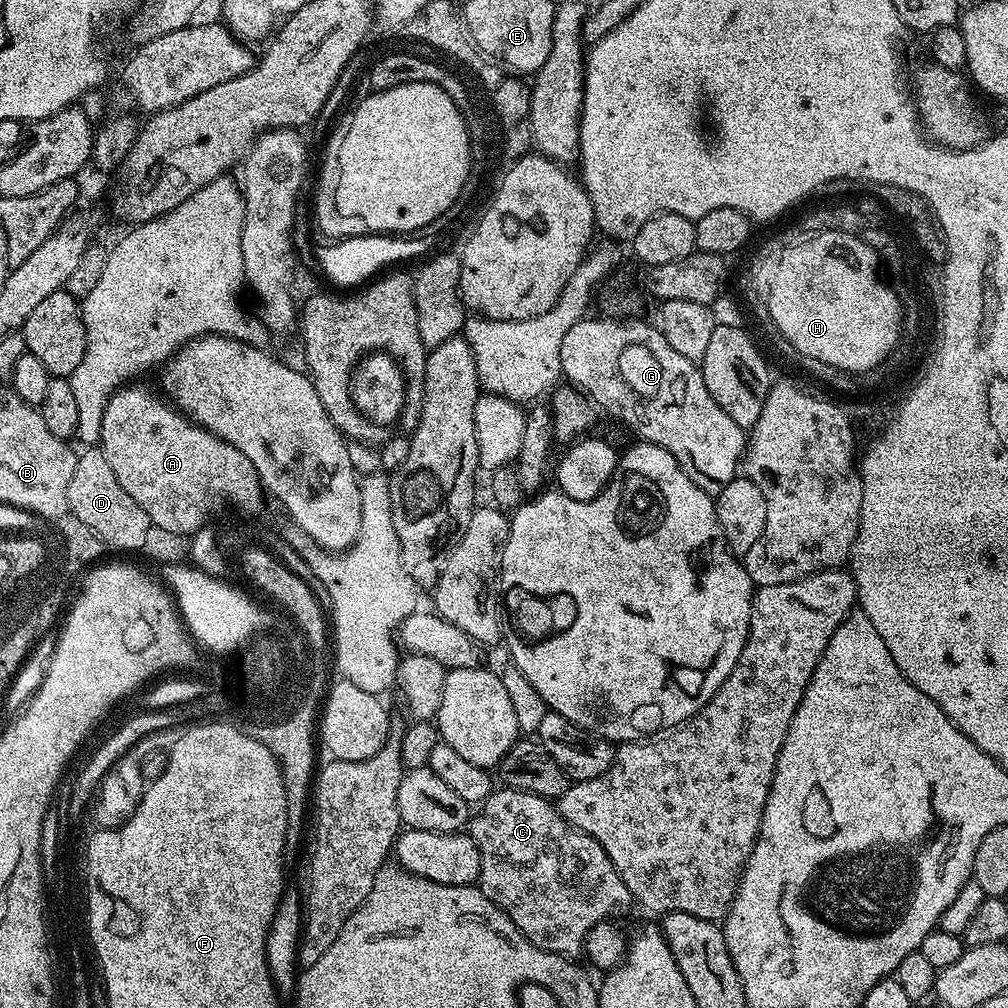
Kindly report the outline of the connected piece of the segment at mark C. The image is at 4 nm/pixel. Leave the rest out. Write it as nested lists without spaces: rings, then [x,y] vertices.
[[[500,786],[488,795],[488,799],[483,804],[479,805],[478,812],[480,812],[480,816],[473,815],[466,828],[467,835],[471,836],[473,842],[478,846],[480,855],[478,886],[484,891],[486,898],[490,898],[490,902],[497,904],[508,915],[510,922],[514,922],[514,926],[518,926],[518,930],[523,936],[539,951],[558,954],[562,958],[579,957],[584,950],[584,935],[596,924],[605,923],[612,918],[615,912],[620,912],[627,904],[633,903],[630,890],[626,890],[626,882],[622,882],[618,870],[614,870],[614,862],[610,862],[606,850],[602,850],[600,843],[594,838],[590,838],[590,834],[578,831],[573,824],[567,824],[560,816],[559,807],[549,797]]]

